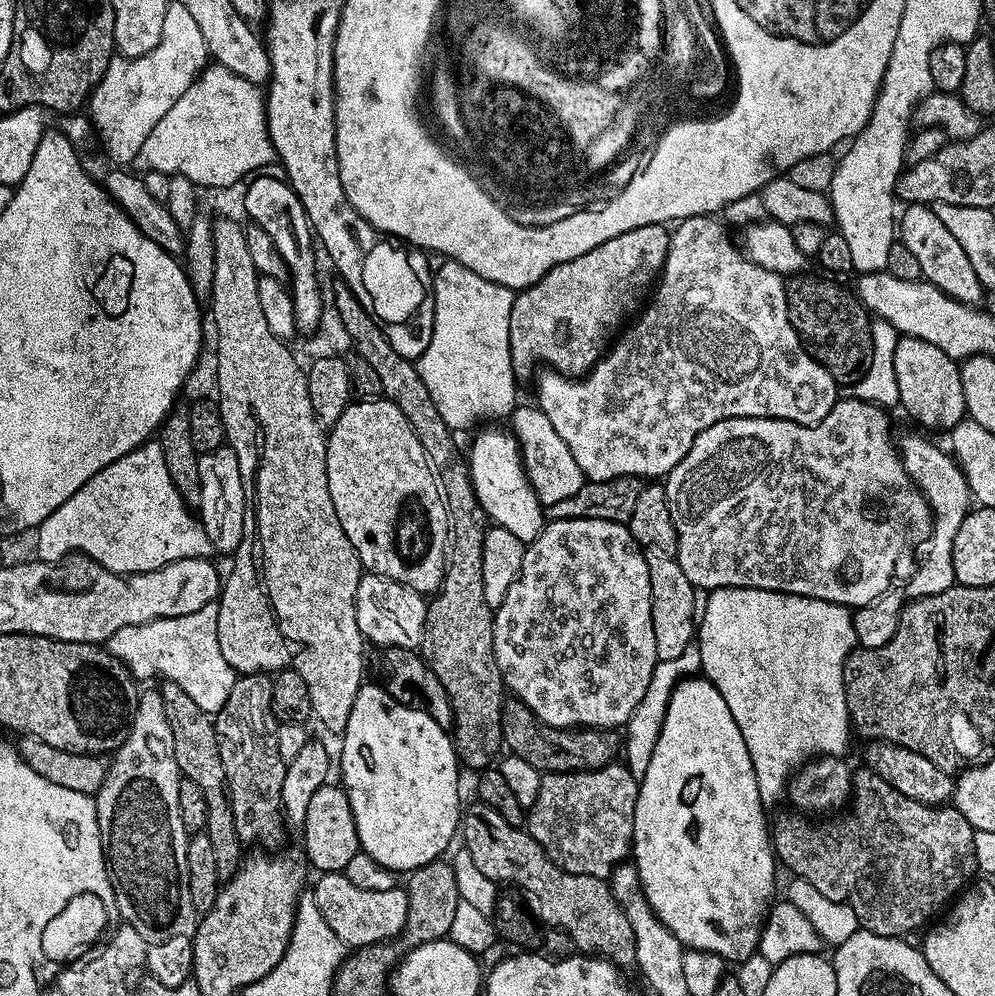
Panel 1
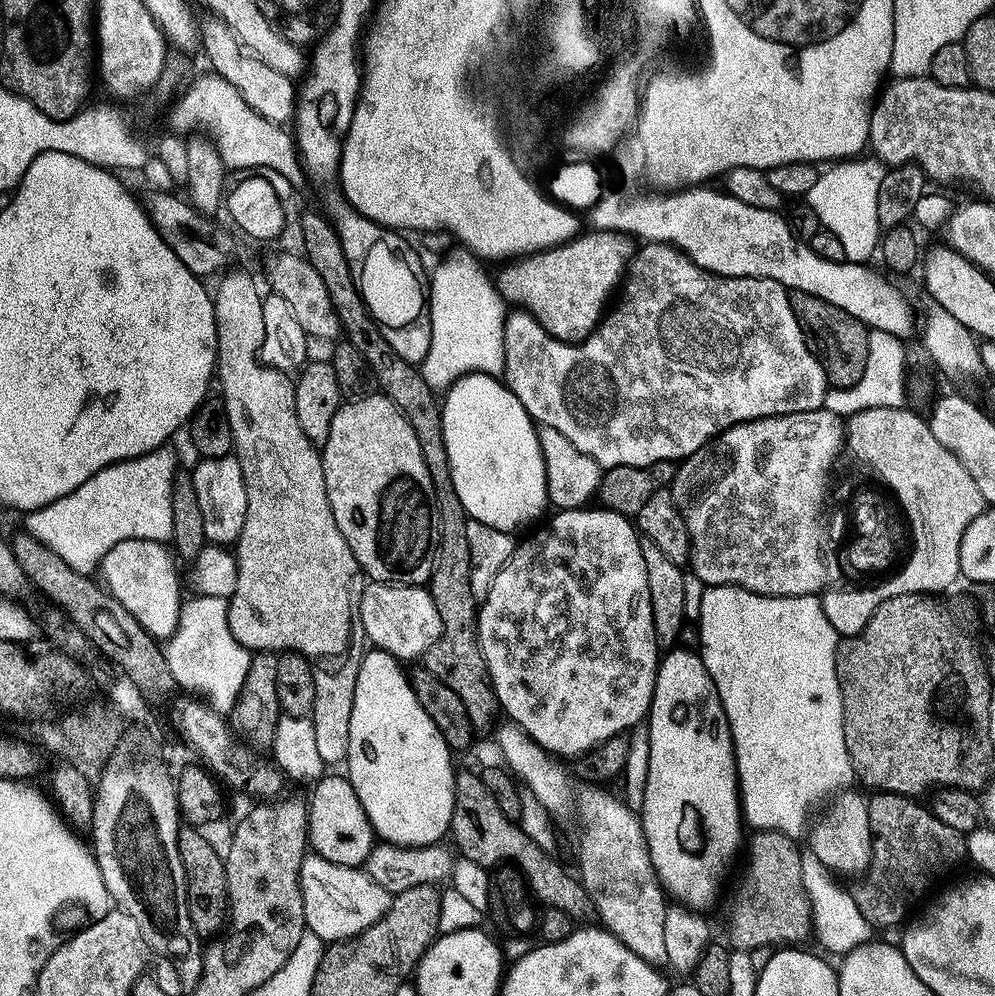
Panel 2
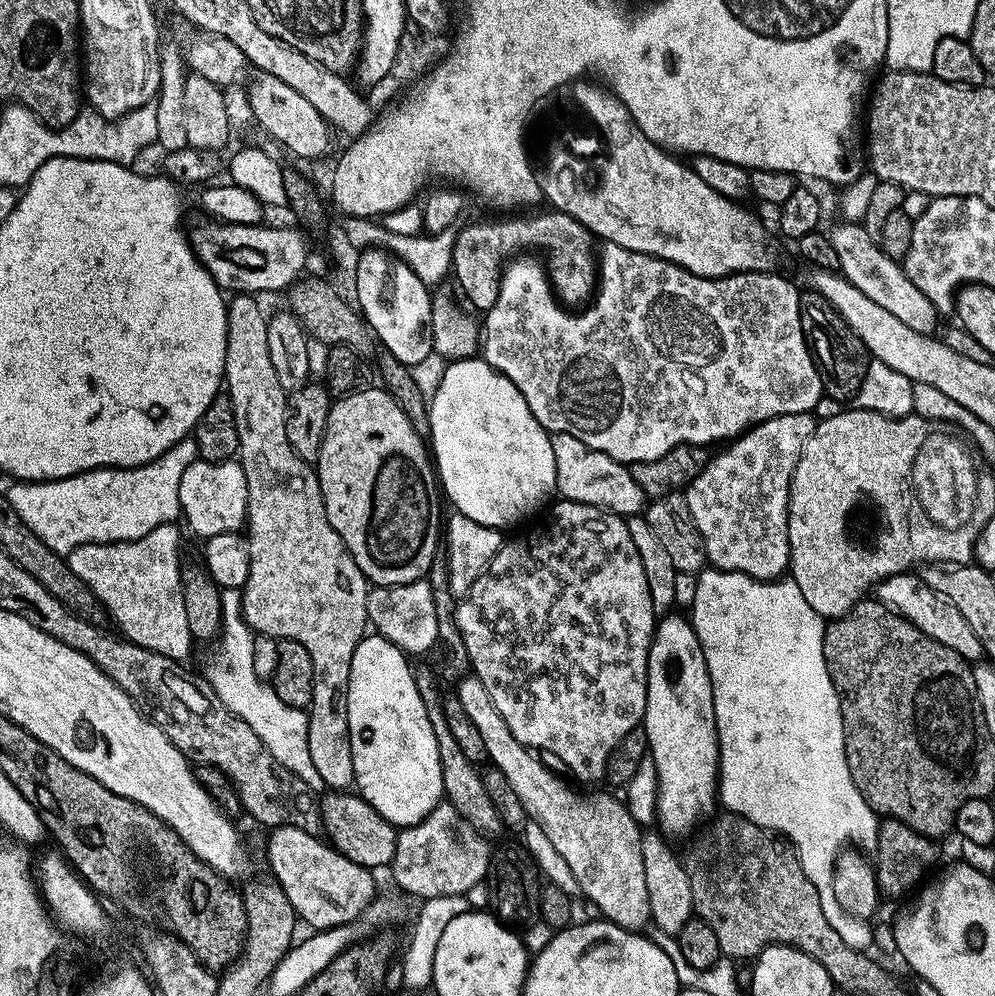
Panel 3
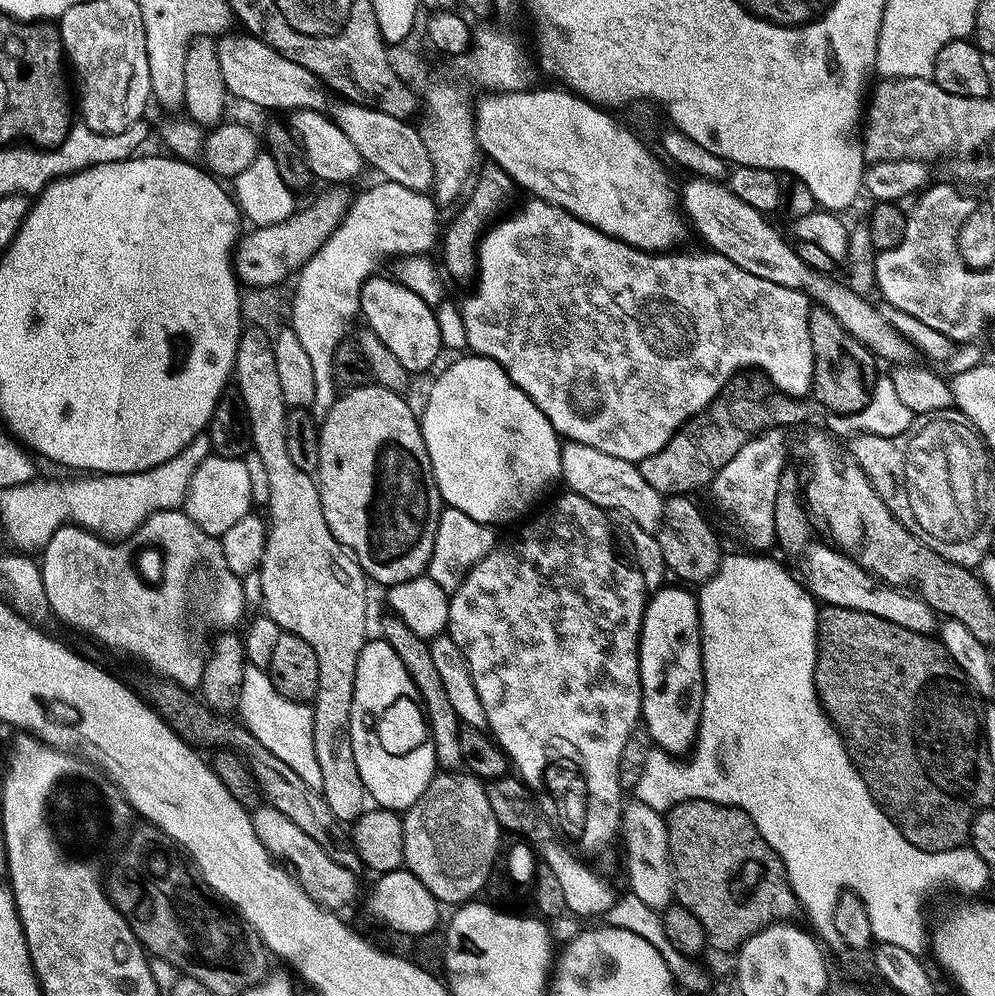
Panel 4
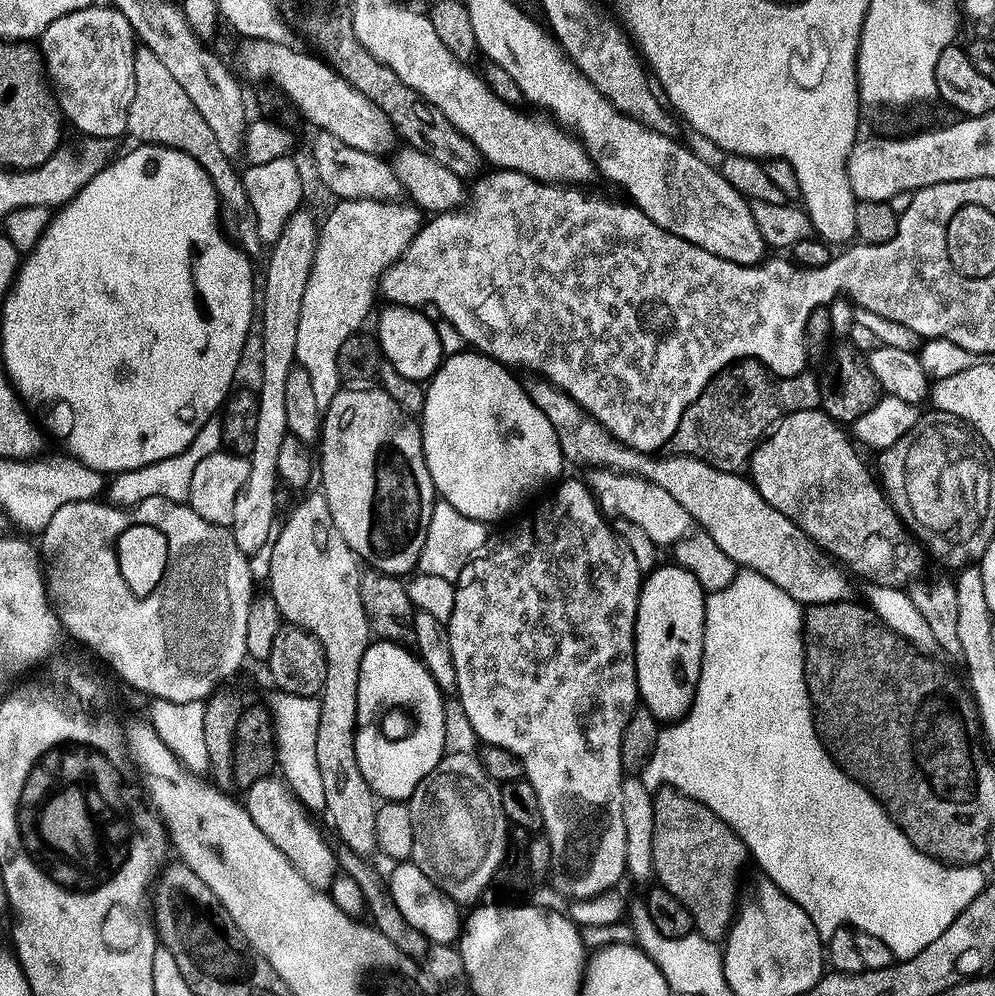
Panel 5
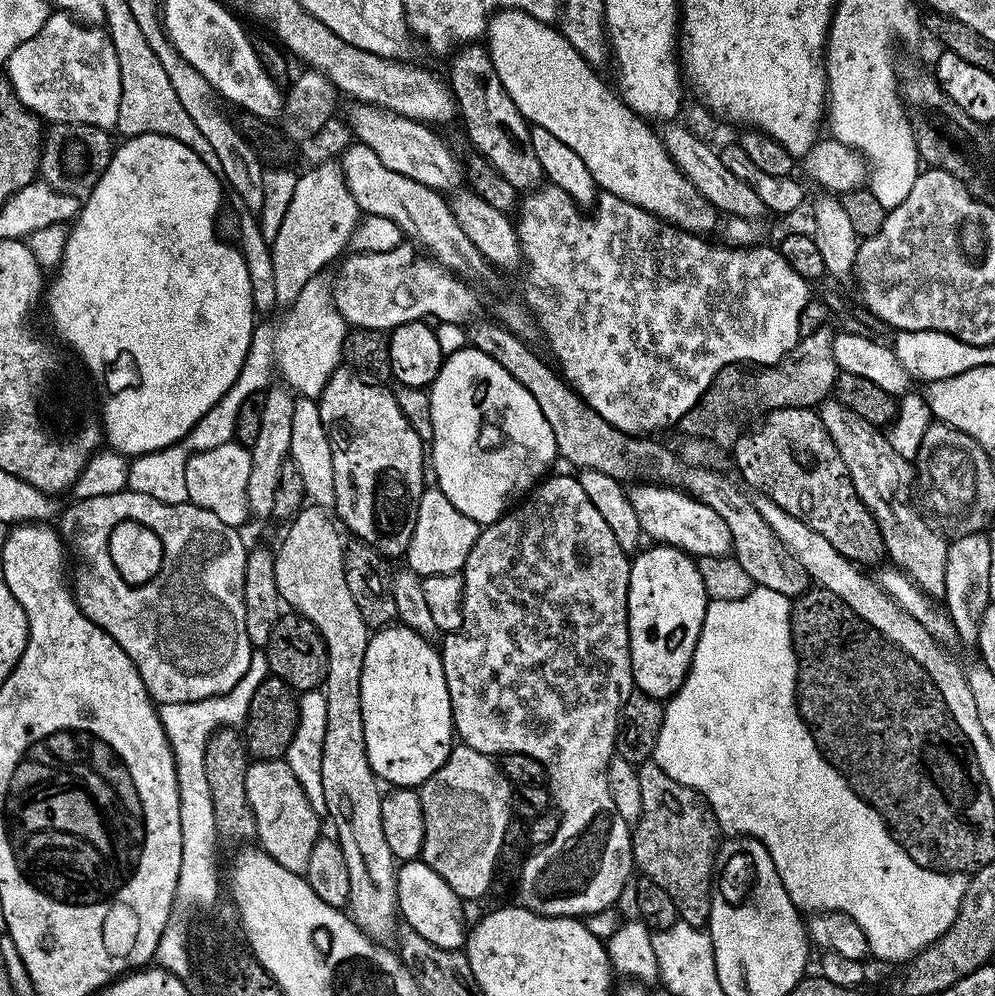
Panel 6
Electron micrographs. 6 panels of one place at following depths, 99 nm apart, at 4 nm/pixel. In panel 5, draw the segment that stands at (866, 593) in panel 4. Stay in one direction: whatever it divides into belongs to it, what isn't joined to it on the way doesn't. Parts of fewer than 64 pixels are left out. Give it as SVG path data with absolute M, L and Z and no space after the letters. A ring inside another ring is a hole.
M543 378L528 379L532 380L523 381L528 397L534 406L538 406L538 410L542 410L542 414L546 414L546 418L550 418L550 426L554 426L554 434L558 434L558 446L569 465L581 464L584 470L609 468L611 472L641 476L643 480L654 482L654 486L662 486L662 490L671 494L678 501L678 506L690 514L693 525L699 531L710 534L710 538L714 538L718 547L736 565L762 574L762 578L770 578L778 590L786 590L786 594L790 594L790 598L797 600L801 606L853 599L845 569L817 548L796 521L774 510L774 506L758 494L747 475L711 468L705 460L693 456L668 454L664 457L664 454L649 454L628 448L561 388L556 388Z

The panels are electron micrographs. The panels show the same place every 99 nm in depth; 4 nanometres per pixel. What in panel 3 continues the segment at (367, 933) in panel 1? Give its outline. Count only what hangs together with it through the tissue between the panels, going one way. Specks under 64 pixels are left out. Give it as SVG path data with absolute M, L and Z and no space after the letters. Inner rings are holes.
M287 826L271 829L269 836L272 837L268 840L268 860L276 875L275 883L285 892L297 917L309 924L309 929L319 930L350 923L358 919L377 898L376 880L372 877L375 875L369 869L358 866L358 862L350 862L350 858L337 852L331 843L325 842L320 836L312 836L308 832Z

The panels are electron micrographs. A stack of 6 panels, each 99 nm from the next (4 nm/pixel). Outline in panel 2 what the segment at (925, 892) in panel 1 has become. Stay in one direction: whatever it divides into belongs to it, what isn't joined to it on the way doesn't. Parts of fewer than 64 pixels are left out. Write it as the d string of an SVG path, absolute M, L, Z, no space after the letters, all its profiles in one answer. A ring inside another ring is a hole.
M876 792L873 797L868 800L872 861L859 881L861 884L854 889L854 897L867 924L878 930L894 924L903 925L904 915L911 910L912 904L919 902L920 895L943 872L965 859L966 836L954 830L954 826L946 826L946 822L909 796Z

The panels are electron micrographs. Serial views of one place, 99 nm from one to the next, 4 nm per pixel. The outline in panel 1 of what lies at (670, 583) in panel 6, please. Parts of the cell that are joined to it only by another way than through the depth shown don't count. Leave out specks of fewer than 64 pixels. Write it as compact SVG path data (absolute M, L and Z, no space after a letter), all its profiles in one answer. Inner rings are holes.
M699 678L700 680L684 680L676 689L672 692L672 697L668 700L668 709L664 712L664 721L660 724L660 733L655 733L654 743L650 748L650 755L648 758L648 765L646 766L646 774L639 781L639 792L637 794L637 808L634 810L633 820L633 838L631 845L631 855L634 859L634 865L636 872L640 876L640 885L644 889L645 898L649 902L649 906L653 908L654 914L664 923L665 927L669 929L677 938L683 947L688 950L695 950L697 952L709 952L714 956L720 956L726 962L739 962L746 959L746 957L753 955L757 951L760 942L760 933L764 928L765 921L768 918L769 909L774 904L774 898L772 895L776 892L776 870L778 871L778 861L776 859L776 853L772 847L772 837L769 832L770 824L767 820L764 821L764 811L766 811L766 805L763 800L760 799L760 791L756 785L756 775L754 774L754 766L752 765L752 759L750 758L750 750L746 750L746 742L742 738L742 730L738 730L738 722L734 722L734 714L730 714L730 706L726 706L726 698L722 698L722 694L718 689L711 684L707 678Z

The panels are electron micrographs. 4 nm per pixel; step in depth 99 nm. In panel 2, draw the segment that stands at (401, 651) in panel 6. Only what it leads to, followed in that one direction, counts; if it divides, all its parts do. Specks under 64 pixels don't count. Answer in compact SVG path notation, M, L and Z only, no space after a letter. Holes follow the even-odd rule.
M379 650L365 651L358 670L356 685L354 686L354 706L350 710L350 746L348 747L346 761L346 775L348 781L354 786L354 794L358 794L358 802L362 802L362 810L366 810L366 818L372 823L373 833L381 841L404 848L439 845L444 840L442 839L443 836L447 837L449 835L452 826L452 815L454 814L454 790L456 789L457 773L457 769L455 767L452 768L454 752L442 738L442 734L438 730L438 726L430 718L430 714L426 714L422 702L418 702L418 698L412 689L409 673L407 671L404 673L400 668L403 668L401 661L391 656L389 652L381 652Z

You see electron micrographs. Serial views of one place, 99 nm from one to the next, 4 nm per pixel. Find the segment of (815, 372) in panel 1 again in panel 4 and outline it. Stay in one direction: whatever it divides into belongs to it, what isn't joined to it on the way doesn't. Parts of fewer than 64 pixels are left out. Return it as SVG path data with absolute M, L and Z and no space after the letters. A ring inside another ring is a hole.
M528 198L513 216L507 216L497 219L481 239L478 249L478 279L474 284L476 289L465 298L464 305L460 308L460 320L464 323L464 336L469 344L467 347L475 355L485 356L503 366L507 376L544 411L557 435L639 464L642 458L657 453L685 421L705 411L723 393L724 385L741 370L759 370L774 382L776 389L793 398L807 397L813 391L814 354L808 329L810 297L807 292L799 292L797 288L790 286L778 286L778 282L766 282L766 278L758 278L758 274L750 274L742 270L742 266L734 266L730 258L719 256L711 250L703 250L697 256L644 252L618 238L607 236L602 230L574 218L566 210L545 200ZM604 320L616 320L612 324L608 340L576 340L580 324L586 335L602 335Z

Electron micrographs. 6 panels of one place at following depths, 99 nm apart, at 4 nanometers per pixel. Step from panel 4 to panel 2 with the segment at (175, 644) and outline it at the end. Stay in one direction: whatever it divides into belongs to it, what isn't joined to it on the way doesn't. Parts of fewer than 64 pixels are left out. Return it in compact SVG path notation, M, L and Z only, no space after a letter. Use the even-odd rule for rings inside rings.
M123 540L100 559L98 569L103 587L115 600L122 602L122 606L126 606L126 610L138 618L140 625L160 642L174 634L179 622L182 598L175 563L177 561L167 543L158 540Z

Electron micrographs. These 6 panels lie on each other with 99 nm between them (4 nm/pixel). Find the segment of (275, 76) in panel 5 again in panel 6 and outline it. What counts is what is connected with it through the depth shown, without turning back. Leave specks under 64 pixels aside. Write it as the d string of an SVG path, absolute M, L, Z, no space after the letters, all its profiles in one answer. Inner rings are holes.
M353 101L350 106L346 116L353 137L373 150L386 168L435 188L441 194L451 193L460 186L458 184L464 179L463 167L459 166L451 148L435 133L435 129L419 120L386 112L376 105Z

